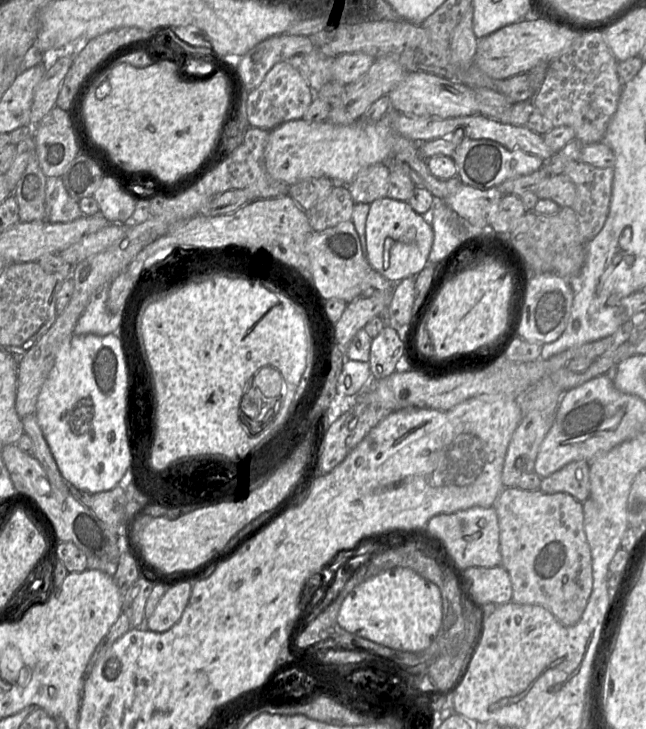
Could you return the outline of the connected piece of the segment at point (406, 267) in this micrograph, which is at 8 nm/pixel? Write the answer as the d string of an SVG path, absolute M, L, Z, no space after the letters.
M384 197L370 204L366 219L367 261L391 283L416 277L427 265L433 243L429 216L416 213L407 201Z

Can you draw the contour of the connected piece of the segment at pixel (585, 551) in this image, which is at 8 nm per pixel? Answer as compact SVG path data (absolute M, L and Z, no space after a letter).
M505 487L494 503L500 530L501 565L508 571L512 583L512 601L538 604L548 608L564 626L578 623L593 588L592 557L584 530L582 502L569 493L545 493L540 489L524 490Z

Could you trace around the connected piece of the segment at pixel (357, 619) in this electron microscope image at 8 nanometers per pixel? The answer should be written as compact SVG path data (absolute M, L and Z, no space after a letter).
M408 568L386 570L363 581L346 596L337 615L337 623L343 630L404 652L427 649L436 638L441 621L440 589Z

